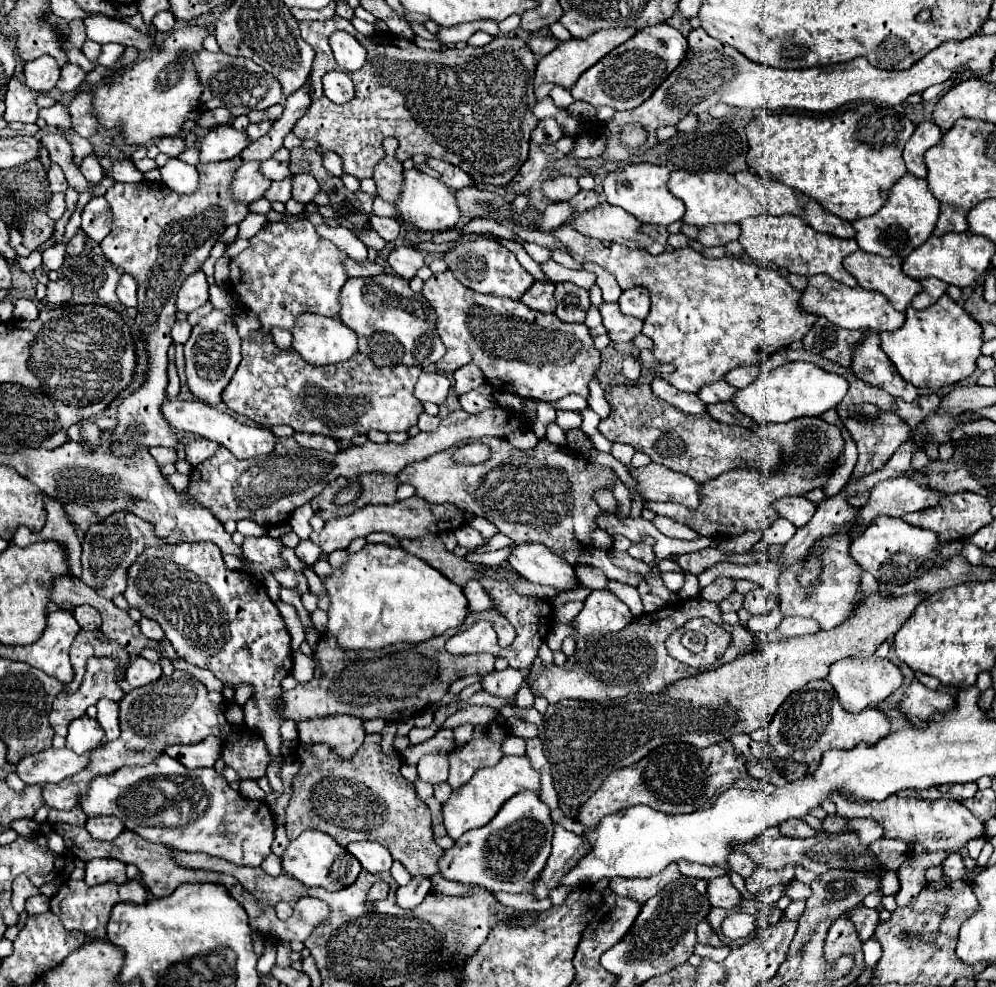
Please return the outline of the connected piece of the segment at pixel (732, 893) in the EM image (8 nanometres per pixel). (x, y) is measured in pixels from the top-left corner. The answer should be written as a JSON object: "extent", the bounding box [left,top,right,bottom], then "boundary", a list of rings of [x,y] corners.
{"extent":[708,875,742,909],"boundary":[[[724,875],[724,877],[716,877],[716,879],[708,881],[708,899],[710,899],[712,907],[732,909],[740,903],[742,897],[740,897],[738,889],[732,885],[730,877]]]}

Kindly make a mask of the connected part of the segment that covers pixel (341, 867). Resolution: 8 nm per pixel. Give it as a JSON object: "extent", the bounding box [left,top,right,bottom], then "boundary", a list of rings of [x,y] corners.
{"extent":[282,831,362,891],"boundary":[[[304,831],[298,839],[290,841],[282,855],[282,869],[286,875],[302,881],[306,887],[324,887],[326,891],[338,891],[352,885],[362,871],[358,859],[322,831]]]}

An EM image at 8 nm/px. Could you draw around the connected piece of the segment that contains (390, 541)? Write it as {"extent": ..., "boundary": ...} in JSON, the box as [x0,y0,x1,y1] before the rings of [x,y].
{"extent":[366,533,400,547],"boundary":[[[370,533],[366,537],[368,543],[384,543],[384,545],[390,545],[390,547],[398,547],[400,543],[392,537],[392,535],[386,535],[386,533]]]}

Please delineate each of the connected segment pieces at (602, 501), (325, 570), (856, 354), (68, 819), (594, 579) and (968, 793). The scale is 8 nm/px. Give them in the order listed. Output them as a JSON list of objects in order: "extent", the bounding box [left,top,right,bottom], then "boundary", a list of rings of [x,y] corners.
[{"extent":[594,491,616,513],"boundary":[[[596,491],[594,493],[594,499],[598,501],[600,507],[604,507],[608,513],[616,513],[616,499],[612,495],[612,491]]]},{"extent":[313,553,332,582],"boundary":[[[321,553],[319,560],[313,565],[313,570],[322,582],[325,582],[332,571],[332,567],[328,562],[328,555]]]},{"extent":[850,331,918,401],"boundary":[[[866,331],[866,339],[862,339],[858,347],[854,347],[850,371],[856,379],[880,387],[892,397],[902,397],[904,401],[914,401],[918,397],[918,389],[910,387],[910,383],[906,383],[898,375],[894,363],[890,363],[890,359],[882,351],[880,335],[876,331]]]},{"extent":[48,807,86,825],"boundary":[[[74,807],[70,811],[54,811],[50,809],[48,813],[48,821],[54,825],[54,823],[72,823],[72,825],[84,825],[86,823],[86,815],[82,815],[82,809],[80,807]]]},{"extent":[576,565,608,589],"boundary":[[[576,565],[576,579],[578,579],[578,587],[586,587],[586,589],[608,589],[608,577],[592,565]]]},{"extent":[948,783,978,799],"boundary":[[[962,783],[962,785],[948,785],[948,793],[954,793],[956,797],[960,797],[960,799],[968,799],[968,797],[972,797],[974,793],[978,791],[978,787],[976,787],[976,783]]]}]

